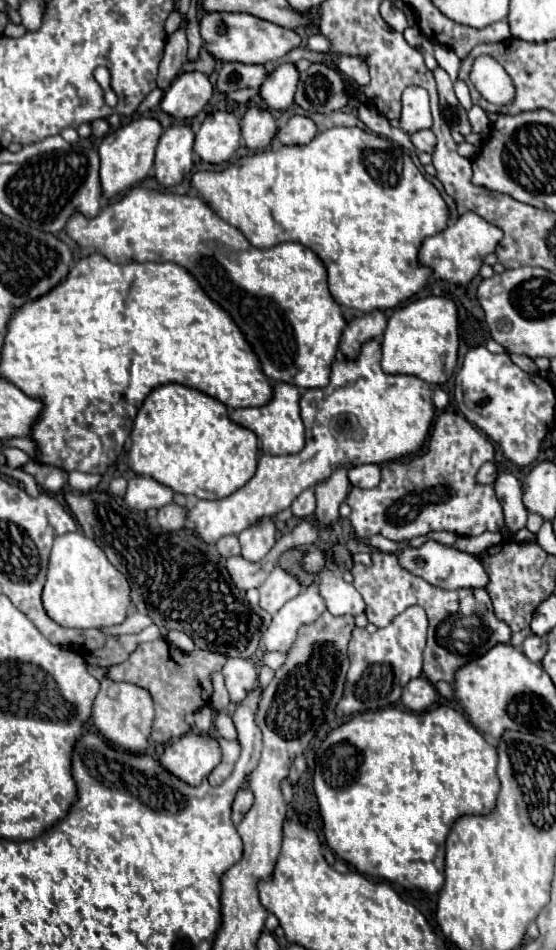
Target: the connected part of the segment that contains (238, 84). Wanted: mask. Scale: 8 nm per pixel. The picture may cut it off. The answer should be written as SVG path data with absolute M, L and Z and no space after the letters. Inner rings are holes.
M224 62L218 72L216 88L220 92L230 92L238 88L260 88L268 72L262 64L242 64L242 62Z

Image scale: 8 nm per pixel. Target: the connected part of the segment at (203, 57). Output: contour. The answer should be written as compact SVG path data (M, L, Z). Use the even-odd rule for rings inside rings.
M202 48L200 50L200 58L196 60L196 62L186 62L186 66L184 66L184 70L200 70L200 72L204 72L204 74L212 74L212 70L214 70L214 60L208 56L208 52Z

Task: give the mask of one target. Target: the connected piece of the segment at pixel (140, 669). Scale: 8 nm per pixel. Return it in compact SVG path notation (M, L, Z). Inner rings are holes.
M158 638L154 642L140 644L130 654L130 658L126 662L112 666L108 670L108 676L112 680L118 680L118 682L124 680L124 682L138 684L152 694L156 716L154 716L150 740L154 744L166 744L172 738L184 736L190 730L188 724L184 722L184 716L188 712L204 708L210 702L212 692L214 692L210 676L212 676L212 672L222 670L226 660L228 660L226 654L208 652L202 648L194 648L192 652L182 652L174 644L170 644L168 640L162 642L162 638Z

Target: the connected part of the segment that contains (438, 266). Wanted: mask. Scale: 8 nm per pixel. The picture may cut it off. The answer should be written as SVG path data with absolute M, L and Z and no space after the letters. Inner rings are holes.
M466 212L456 220L456 224L424 240L418 254L418 264L432 270L432 280L444 280L450 284L468 284L478 274L482 266L482 258L494 252L500 238L502 238L500 228L486 222L474 212Z

